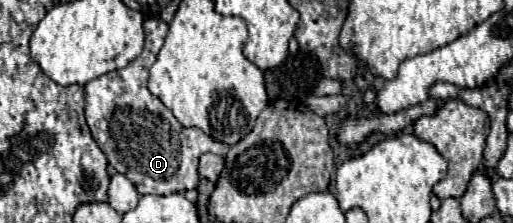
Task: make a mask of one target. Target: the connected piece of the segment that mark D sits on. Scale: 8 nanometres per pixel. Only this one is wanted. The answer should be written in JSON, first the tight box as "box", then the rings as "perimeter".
{"box":[85,16,229,196],"perimeter":[[[147,16],[143,20],[145,46],[139,58],[119,72],[109,72],[107,76],[99,76],[85,84],[85,118],[95,142],[107,156],[109,166],[127,176],[143,196],[167,196],[195,188],[199,182],[199,156],[205,152],[225,154],[229,150],[227,144],[219,144],[209,136],[203,136],[199,128],[183,128],[171,110],[167,110],[163,102],[149,92],[149,68],[165,42],[167,28],[167,22],[159,16]]]}

